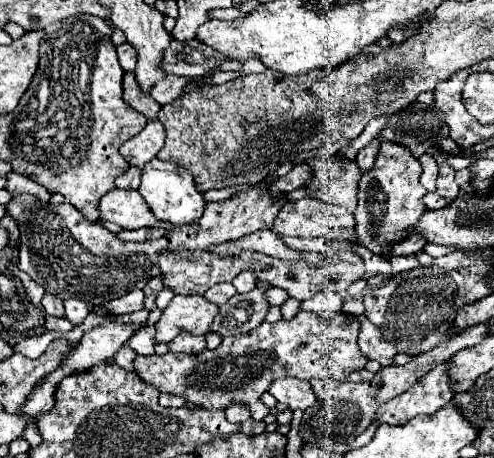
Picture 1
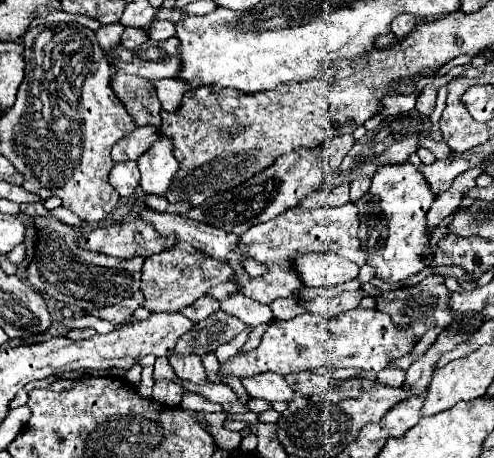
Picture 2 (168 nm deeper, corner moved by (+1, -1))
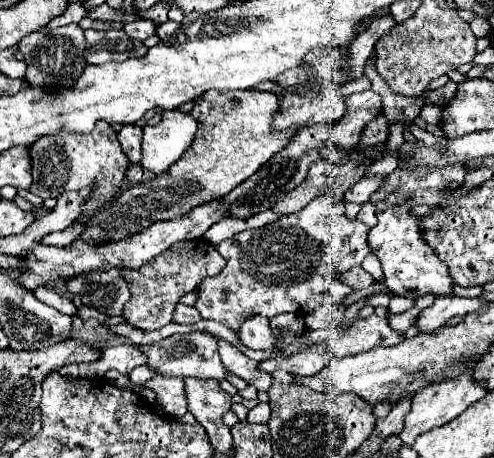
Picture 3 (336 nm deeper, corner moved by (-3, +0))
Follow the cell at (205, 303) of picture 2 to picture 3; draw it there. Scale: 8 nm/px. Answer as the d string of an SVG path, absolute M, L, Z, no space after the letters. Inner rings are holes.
M184 304L176 306L174 318L172 318L174 324L196 324L198 320L200 320L200 314L194 306L184 306Z

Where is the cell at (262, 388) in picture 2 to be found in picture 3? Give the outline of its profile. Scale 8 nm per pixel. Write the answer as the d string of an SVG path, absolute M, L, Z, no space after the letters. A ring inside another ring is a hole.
M216 338L218 340L218 354L222 358L222 364L226 366L228 372L244 378L246 382L250 382L252 386L256 386L256 390L268 390L272 384L272 376L268 372L260 372L256 368L258 362L250 360L248 356L244 356L236 346L232 346L230 342Z

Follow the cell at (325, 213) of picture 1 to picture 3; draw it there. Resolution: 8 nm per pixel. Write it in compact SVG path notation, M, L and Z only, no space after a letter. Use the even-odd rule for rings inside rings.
M318 196L308 206L296 214L282 216L262 228L252 228L234 234L232 238L220 242L216 248L224 256L226 266L220 274L204 278L198 286L198 300L194 308L206 320L216 320L226 324L230 330L238 332L240 324L250 316L274 318L282 312L306 314L306 310L318 308L322 302L338 302L342 292L334 292L338 286L338 274L344 274L352 266L360 266L364 256L370 252L366 242L368 230L358 220L348 220L344 214L344 202L334 196Z

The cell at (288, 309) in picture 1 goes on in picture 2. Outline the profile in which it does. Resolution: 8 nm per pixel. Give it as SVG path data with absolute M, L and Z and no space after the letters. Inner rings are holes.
M264 323L256 327L250 334L248 341L244 344L241 351L251 351L258 347L260 341L262 340L263 333L266 331L270 323Z

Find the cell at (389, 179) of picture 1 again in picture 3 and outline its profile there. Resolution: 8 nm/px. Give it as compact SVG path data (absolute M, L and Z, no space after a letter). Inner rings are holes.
M388 208L378 214L378 224L368 234L368 244L376 252L384 270L384 284L390 294L406 296L416 300L424 294L434 296L452 296L452 280L448 276L448 268L438 260L434 250L424 244L418 230L418 218L410 216L408 208Z

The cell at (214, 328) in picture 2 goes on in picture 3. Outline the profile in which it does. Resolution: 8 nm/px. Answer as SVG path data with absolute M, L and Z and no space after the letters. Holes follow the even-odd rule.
M190 332L190 334L172 334L156 344L140 346L146 354L146 366L158 376L178 376L178 378L214 378L226 380L226 368L218 366L218 346L212 334L208 332Z

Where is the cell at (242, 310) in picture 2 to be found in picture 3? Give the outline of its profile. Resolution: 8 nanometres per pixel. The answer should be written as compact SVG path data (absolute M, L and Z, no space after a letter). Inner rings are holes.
M254 316L242 322L240 342L252 350L266 350L266 348L274 348L278 344L278 338L274 338L270 330L270 320L262 316Z

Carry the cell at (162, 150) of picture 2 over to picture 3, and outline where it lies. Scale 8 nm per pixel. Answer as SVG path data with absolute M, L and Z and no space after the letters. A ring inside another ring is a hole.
M164 110L156 126L142 128L142 168L160 176L168 172L186 148L192 144L198 120L180 110Z

